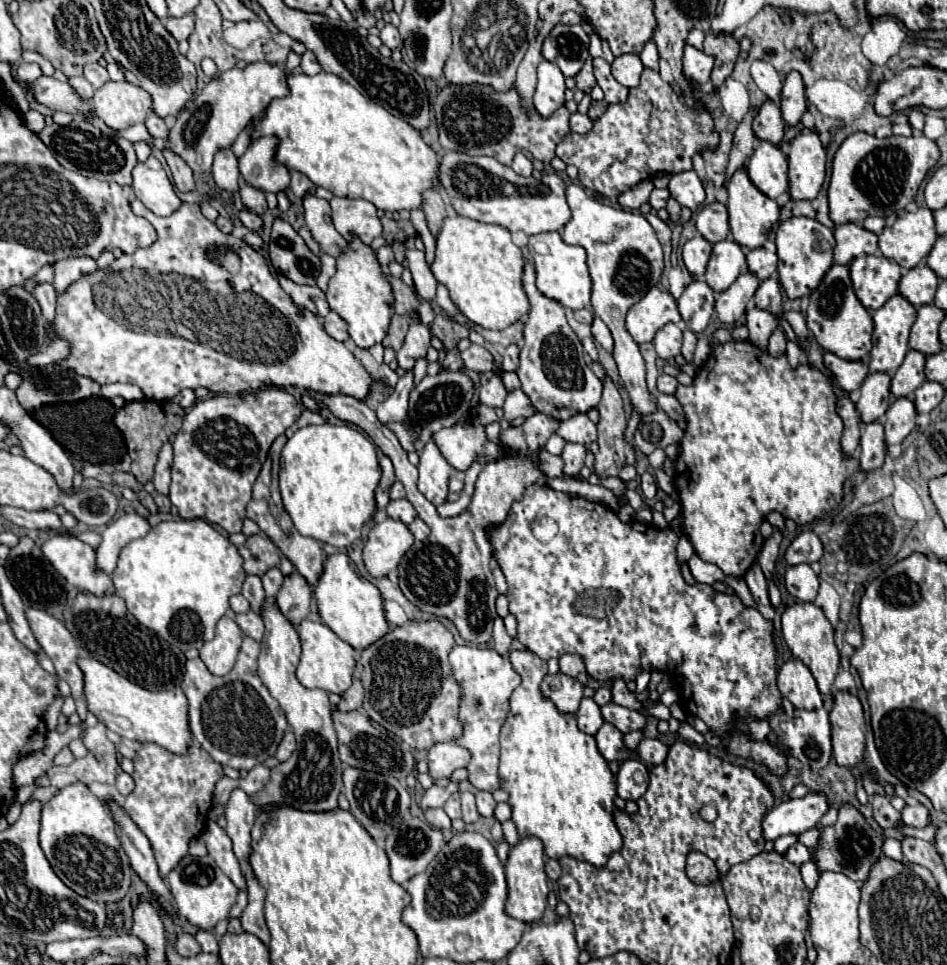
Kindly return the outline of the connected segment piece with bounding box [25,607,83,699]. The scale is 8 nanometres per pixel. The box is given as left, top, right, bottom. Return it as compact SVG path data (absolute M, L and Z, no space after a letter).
M27 607L25 617L39 647L53 661L57 675L69 683L71 697L79 699L83 695L83 673L77 665L79 651L73 635L59 619L55 619L43 609Z

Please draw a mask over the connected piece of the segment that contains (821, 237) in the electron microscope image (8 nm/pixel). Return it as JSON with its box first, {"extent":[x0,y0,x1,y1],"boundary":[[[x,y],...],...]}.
{"extent":[775,217,835,299],"boundary":[[[791,217],[779,225],[775,233],[775,243],[779,257],[777,273],[785,293],[791,299],[809,295],[819,285],[827,269],[833,265],[833,247],[835,247],[833,231],[811,217]]]}

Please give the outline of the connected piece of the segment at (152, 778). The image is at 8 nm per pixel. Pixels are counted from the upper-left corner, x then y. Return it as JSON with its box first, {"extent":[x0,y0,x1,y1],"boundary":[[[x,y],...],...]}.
{"extent":[123,743,223,879],"boundary":[[[141,743],[141,749],[133,757],[133,765],[135,789],[125,797],[123,809],[151,841],[159,873],[167,879],[169,871],[187,855],[189,841],[203,831],[207,813],[213,805],[213,789],[223,777],[223,769],[199,743],[191,743],[185,755],[175,755],[155,743]]]}

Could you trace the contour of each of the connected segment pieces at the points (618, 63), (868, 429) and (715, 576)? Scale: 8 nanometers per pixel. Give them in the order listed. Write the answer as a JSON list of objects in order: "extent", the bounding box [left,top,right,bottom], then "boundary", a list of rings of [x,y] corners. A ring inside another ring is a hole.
[{"extent":[611,55,643,87],"boundary":[[[621,55],[615,57],[615,61],[611,63],[613,69],[613,77],[625,85],[625,87],[637,87],[641,71],[643,71],[643,63],[639,59],[639,55]]]},{"extent":[859,423,887,471],"boundary":[[[867,423],[861,427],[861,453],[859,453],[859,461],[861,461],[861,469],[863,471],[873,471],[879,469],[885,461],[887,455],[887,445],[885,445],[885,431],[883,431],[883,423]]]},{"extent":[687,555,725,583],"boundary":[[[693,555],[689,561],[687,561],[693,577],[697,583],[715,583],[715,581],[721,581],[725,575],[723,571],[713,565],[713,563],[707,563],[707,561],[701,561],[697,555]]]}]

